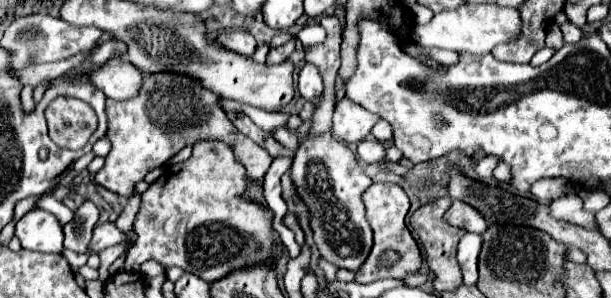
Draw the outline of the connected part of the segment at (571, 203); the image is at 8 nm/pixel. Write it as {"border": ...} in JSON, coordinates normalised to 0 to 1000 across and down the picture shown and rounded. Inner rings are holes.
{"border":[[[925,651],[921,664],[912,664],[899,685],[899,711],[902,725],[908,725],[908,738],[921,738],[921,745],[938,745],[948,752],[954,765],[971,772],[971,745],[974,745],[974,718],[957,711],[951,691],[951,664],[944,651]]]}

